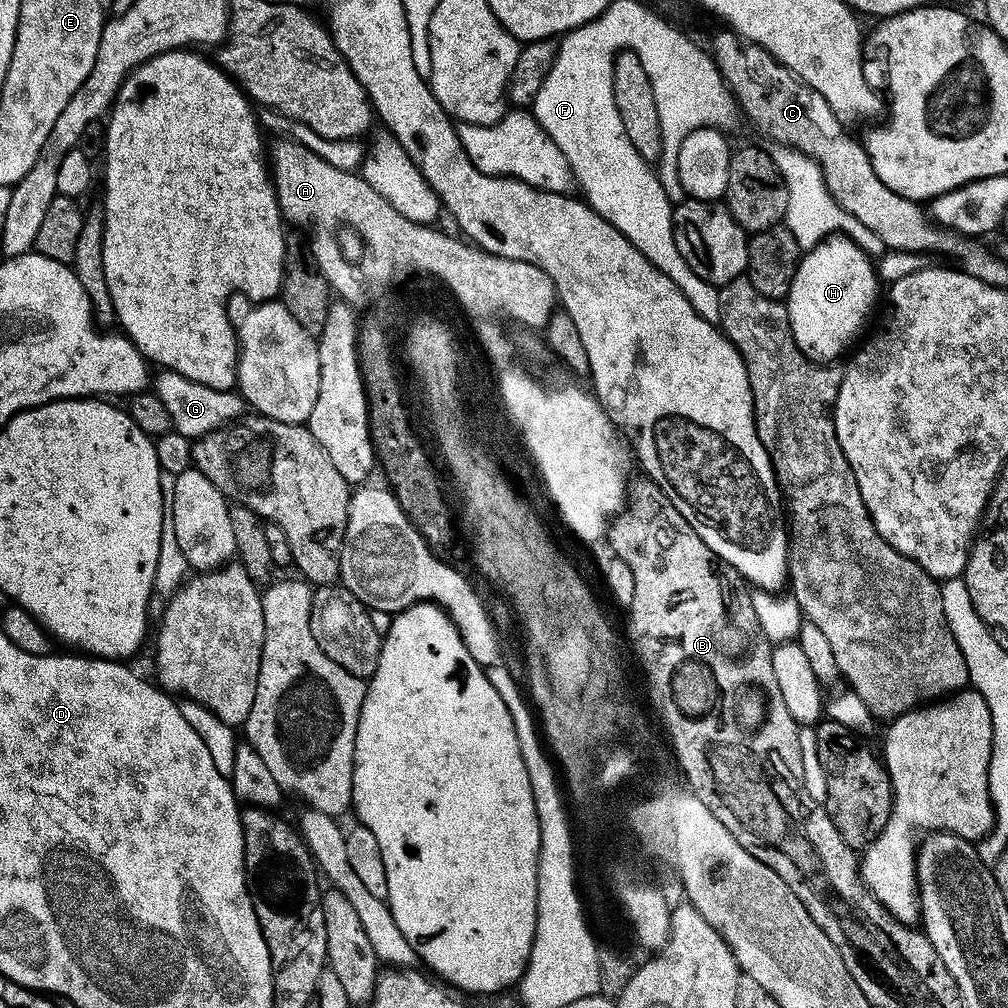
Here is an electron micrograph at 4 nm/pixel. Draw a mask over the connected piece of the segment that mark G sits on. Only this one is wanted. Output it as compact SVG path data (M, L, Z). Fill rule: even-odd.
M160 370L157 373L157 376L156 373L154 376L154 395L166 408L166 414L170 414L170 422L174 431L182 434L187 440L195 442L200 437L217 432L219 428L245 415L246 401L239 391L202 386L202 382L194 382L177 372Z

